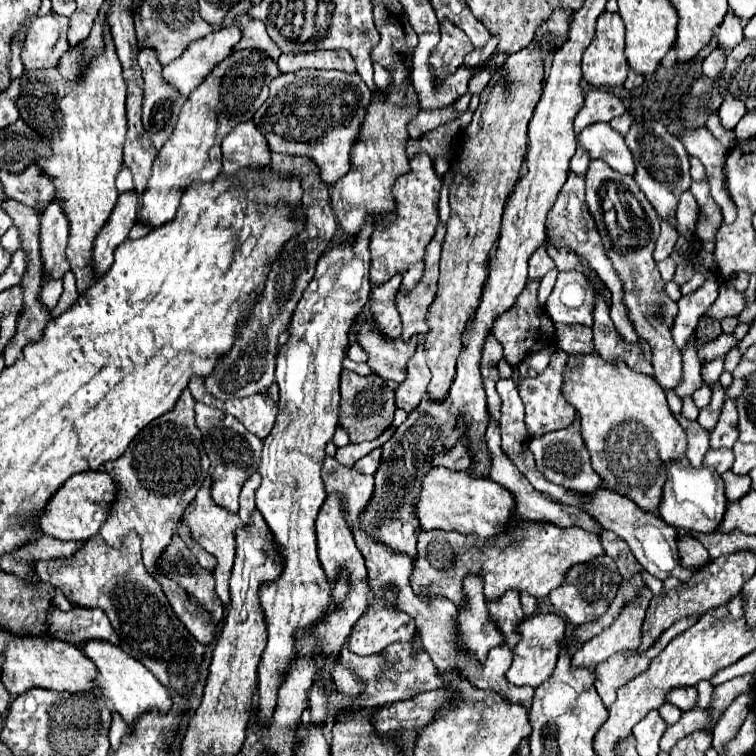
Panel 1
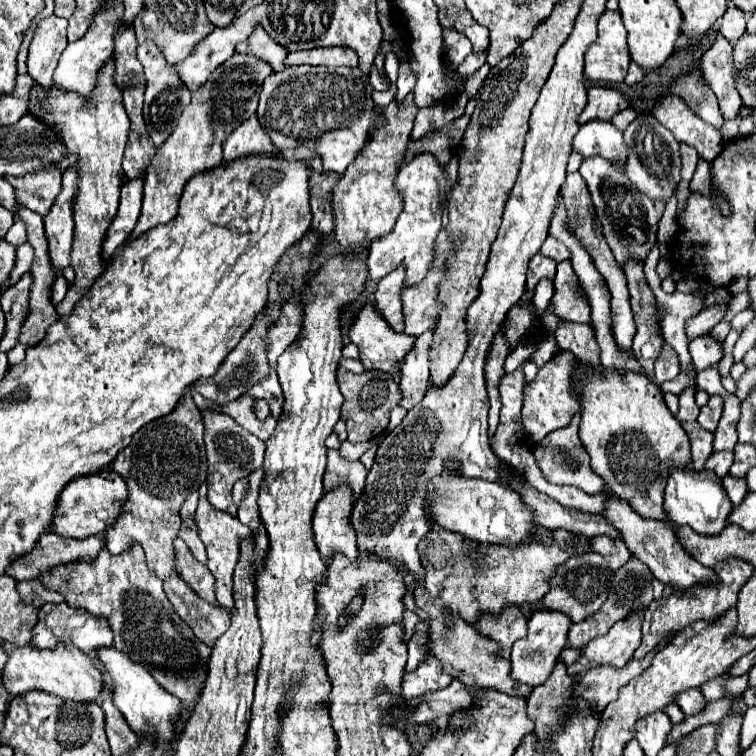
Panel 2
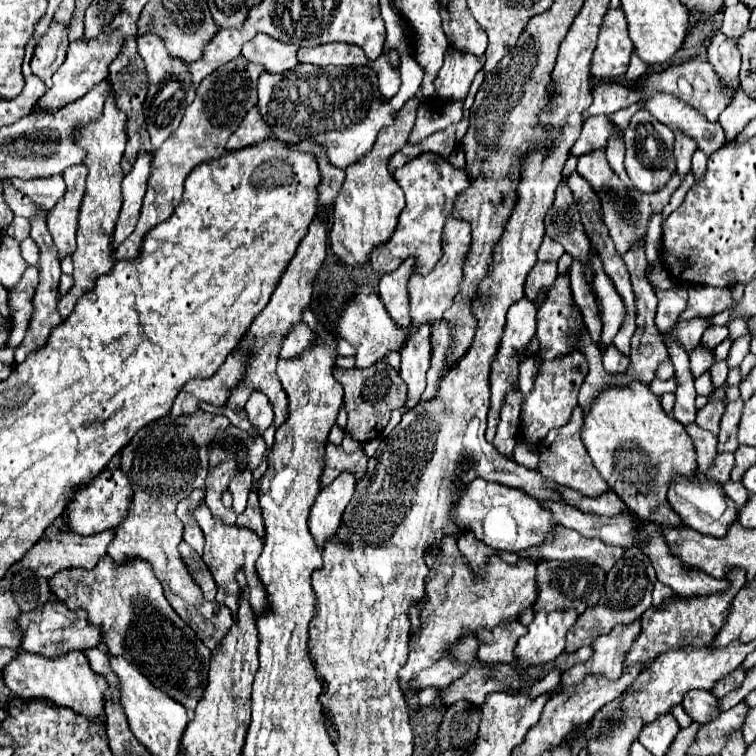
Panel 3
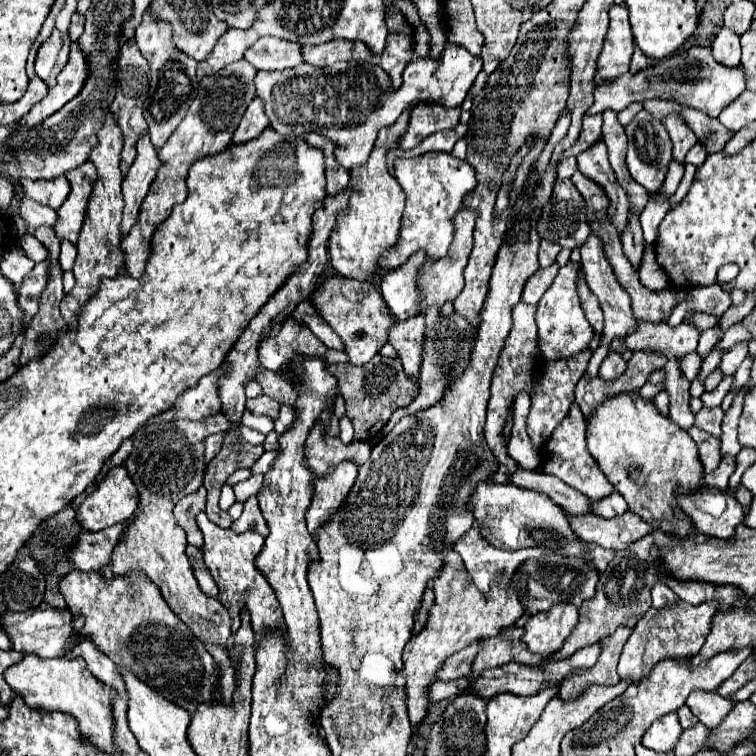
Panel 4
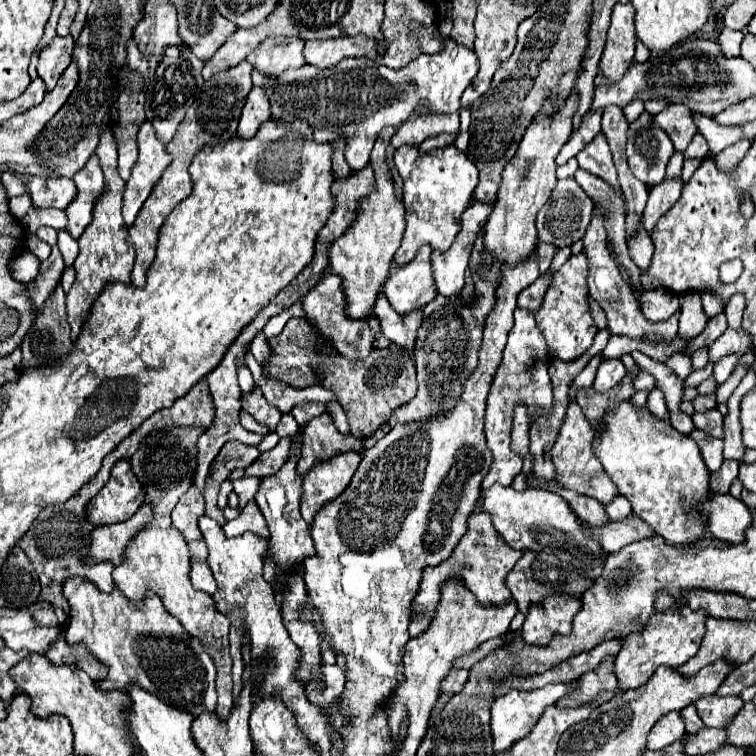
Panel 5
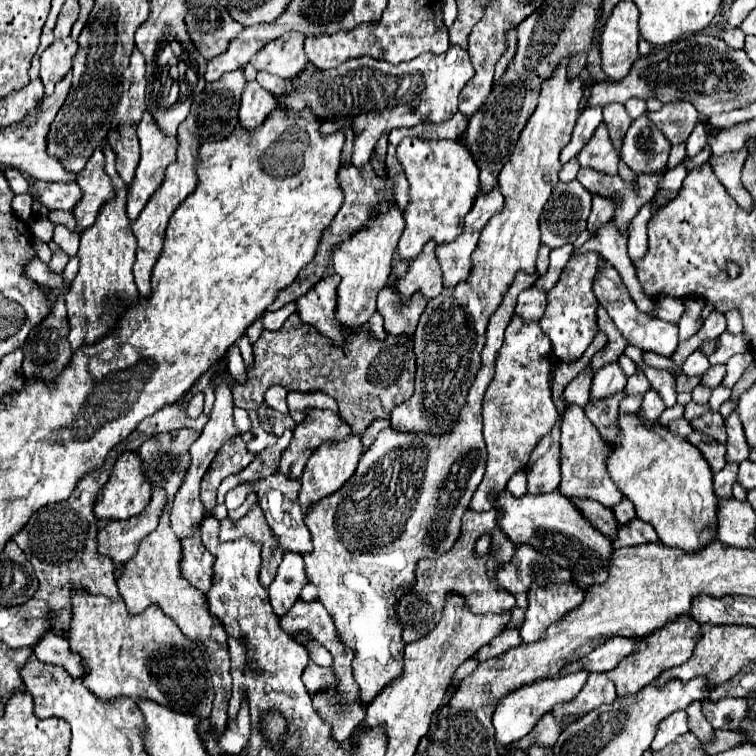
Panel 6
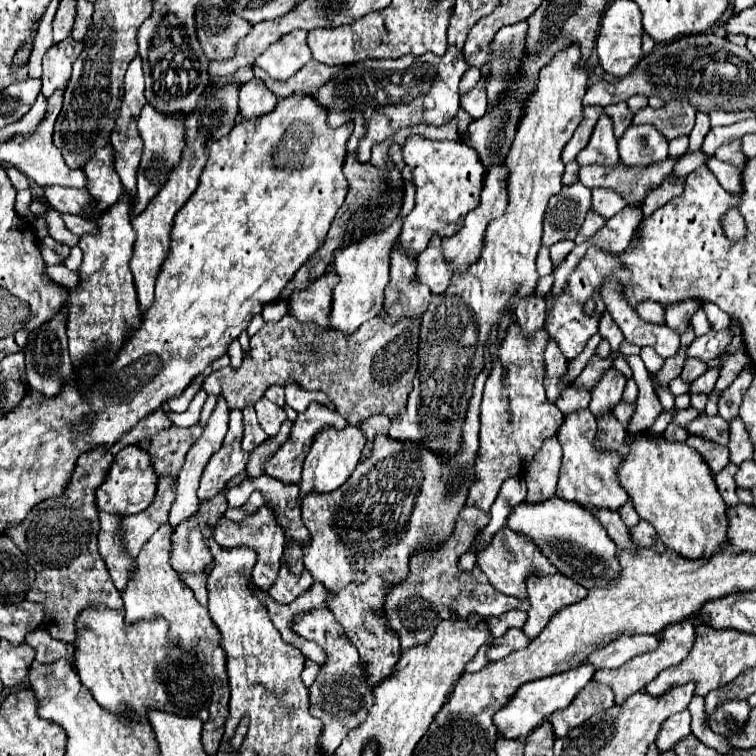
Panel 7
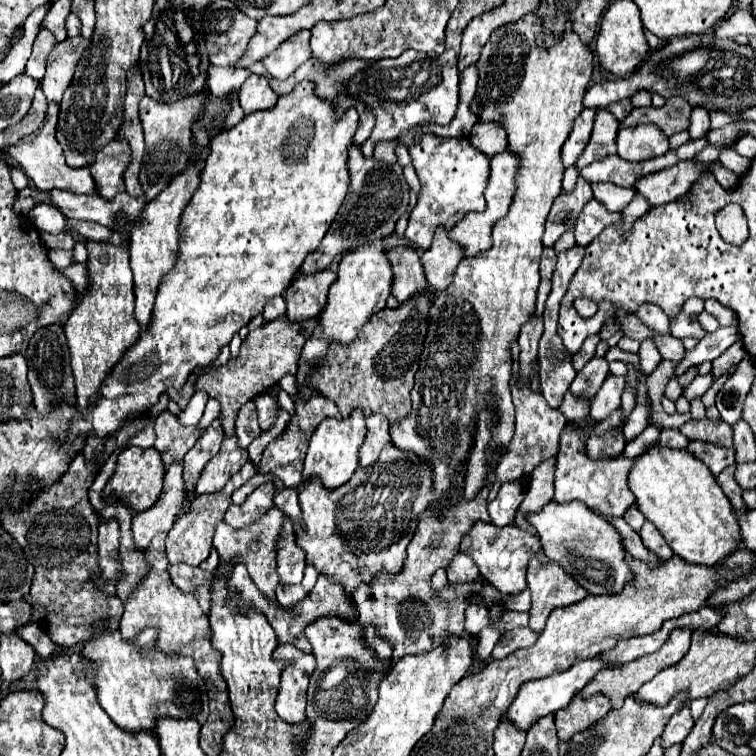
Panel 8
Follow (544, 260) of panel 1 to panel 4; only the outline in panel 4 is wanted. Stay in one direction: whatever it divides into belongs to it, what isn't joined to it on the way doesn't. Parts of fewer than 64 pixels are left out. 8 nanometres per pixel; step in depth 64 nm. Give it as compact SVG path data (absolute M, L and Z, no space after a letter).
M552 264L548 268L538 268L526 282L524 292L522 292L522 302L526 304L538 304L540 296L544 296L544 292L550 288L552 280L556 278L558 272L558 264Z

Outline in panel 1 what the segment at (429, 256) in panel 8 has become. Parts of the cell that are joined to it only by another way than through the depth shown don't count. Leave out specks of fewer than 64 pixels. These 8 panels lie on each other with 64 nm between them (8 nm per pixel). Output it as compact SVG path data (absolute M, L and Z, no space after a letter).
M394 276L392 280L372 288L370 320L386 340L396 340L400 336L400 316L394 306L398 286L400 286L400 276Z

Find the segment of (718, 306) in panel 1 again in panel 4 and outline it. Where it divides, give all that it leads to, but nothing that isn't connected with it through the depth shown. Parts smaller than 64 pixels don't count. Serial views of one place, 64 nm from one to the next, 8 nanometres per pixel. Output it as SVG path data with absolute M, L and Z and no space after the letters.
M640 320L636 332L626 338L616 338L610 344L610 350L620 352L622 346L626 346L630 350L660 348L660 352L664 352L668 358L672 358L672 356L684 356L684 354L694 352L698 338L700 338L700 330L690 322L682 322L676 328L672 328L668 324Z

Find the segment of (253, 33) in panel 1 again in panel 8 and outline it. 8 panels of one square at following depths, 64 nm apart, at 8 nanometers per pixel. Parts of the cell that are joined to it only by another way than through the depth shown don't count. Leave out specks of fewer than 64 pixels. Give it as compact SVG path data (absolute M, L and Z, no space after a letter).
M300 30L300 32L292 34L290 38L286 38L280 44L280 48L276 48L272 54L268 54L262 60L262 64L266 66L270 76L276 80L286 80L288 76L292 76L292 72L300 64L304 64L308 58L312 58L308 40L310 40L310 30Z

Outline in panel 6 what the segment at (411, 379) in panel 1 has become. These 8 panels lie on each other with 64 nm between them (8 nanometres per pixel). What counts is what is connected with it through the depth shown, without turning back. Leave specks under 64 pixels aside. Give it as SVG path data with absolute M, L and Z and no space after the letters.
M384 288L378 294L378 302L376 302L376 310L382 314L384 318L384 330L392 336L414 336L414 330L418 326L418 320L426 308L424 296L412 296L412 300L408 304L400 304L400 300L396 300L396 292L392 292L392 288Z

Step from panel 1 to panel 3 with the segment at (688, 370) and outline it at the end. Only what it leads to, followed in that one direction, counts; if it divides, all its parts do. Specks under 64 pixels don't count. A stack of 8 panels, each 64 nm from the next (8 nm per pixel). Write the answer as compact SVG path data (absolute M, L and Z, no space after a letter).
M655 378L650 383L650 389L658 396L661 396L664 393L674 392L676 389L676 381L674 378L667 381L661 381Z

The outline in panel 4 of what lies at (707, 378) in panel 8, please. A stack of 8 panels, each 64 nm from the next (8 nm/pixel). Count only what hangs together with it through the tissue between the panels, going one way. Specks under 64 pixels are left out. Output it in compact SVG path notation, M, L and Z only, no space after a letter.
M740 342L740 344L734 344L730 350L726 350L724 358L722 358L722 372L724 376L730 376L736 372L736 368L742 364L742 360L748 356L748 344L746 342Z

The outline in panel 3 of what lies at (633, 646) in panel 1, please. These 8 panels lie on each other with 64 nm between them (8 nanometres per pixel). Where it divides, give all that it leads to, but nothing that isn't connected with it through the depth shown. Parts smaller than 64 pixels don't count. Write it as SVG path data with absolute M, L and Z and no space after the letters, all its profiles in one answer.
M640 620L632 624L616 624L608 634L598 636L592 642L592 660L574 664L562 676L562 686L578 684L588 674L606 674L616 680L624 670L624 656L632 648L634 640L640 636Z

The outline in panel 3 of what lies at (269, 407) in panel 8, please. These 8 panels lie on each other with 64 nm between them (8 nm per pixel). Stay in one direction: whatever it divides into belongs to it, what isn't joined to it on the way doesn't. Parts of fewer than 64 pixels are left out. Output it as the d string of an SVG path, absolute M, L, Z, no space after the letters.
M314 218L308 234L304 236L304 240L298 246L296 256L290 260L284 276L280 278L270 302L266 304L262 314L258 314L258 318L252 322L250 330L246 332L246 336L248 334L252 336L252 348L256 348L256 364L252 364L252 372L248 372L248 380L244 380L244 384L240 384L240 388L236 388L236 392L232 392L232 400L228 400L228 404L226 404L228 408L242 408L254 390L262 390L273 405L276 428L284 423L288 415L288 398L276 376L278 352L282 348L282 340L288 334L288 330L294 324L302 322L302 312L312 302L312 282L326 258L326 234L328 234L328 222Z

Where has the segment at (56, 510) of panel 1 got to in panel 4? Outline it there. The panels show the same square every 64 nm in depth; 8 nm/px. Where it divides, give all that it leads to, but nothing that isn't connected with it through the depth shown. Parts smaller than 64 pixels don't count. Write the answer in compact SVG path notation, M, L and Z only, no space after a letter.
M114 466L108 470L108 474L96 484L96 488L82 500L82 504L76 508L76 520L78 524L88 532L98 532L106 526L114 526L120 522L126 522L132 518L136 510L136 486L130 480L124 466Z

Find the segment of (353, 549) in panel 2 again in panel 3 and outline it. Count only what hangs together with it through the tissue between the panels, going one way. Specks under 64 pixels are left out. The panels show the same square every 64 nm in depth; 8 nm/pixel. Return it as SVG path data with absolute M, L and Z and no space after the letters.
M342 472L330 486L320 490L308 520L310 532L320 550L324 550L324 544L338 534L342 514L352 500L354 486L356 482L352 480L352 472Z

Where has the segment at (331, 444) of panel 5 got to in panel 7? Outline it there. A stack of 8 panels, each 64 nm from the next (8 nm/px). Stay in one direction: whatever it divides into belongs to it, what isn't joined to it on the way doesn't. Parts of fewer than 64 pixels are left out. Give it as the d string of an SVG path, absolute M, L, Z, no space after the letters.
M318 402L310 404L304 414L298 414L290 440L266 462L266 474L280 478L286 484L298 484L304 458L308 456L316 434L320 434L324 428L342 430L346 426L348 422L336 410L330 410Z

